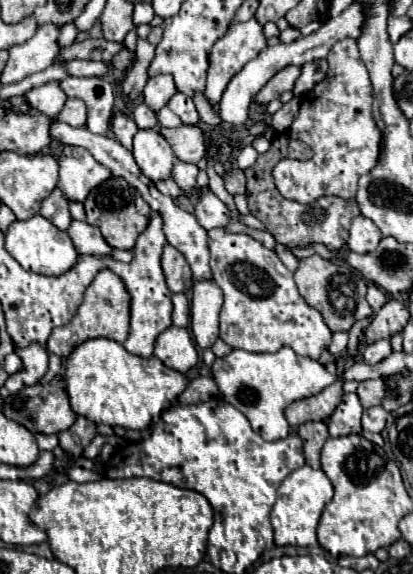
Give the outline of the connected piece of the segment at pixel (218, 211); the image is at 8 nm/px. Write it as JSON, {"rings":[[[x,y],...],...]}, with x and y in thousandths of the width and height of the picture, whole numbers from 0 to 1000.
{"rings":[[[501,334],[482,345],[482,355],[472,362],[472,380],[496,401],[545,397],[559,383],[550,359],[516,334]]]}

